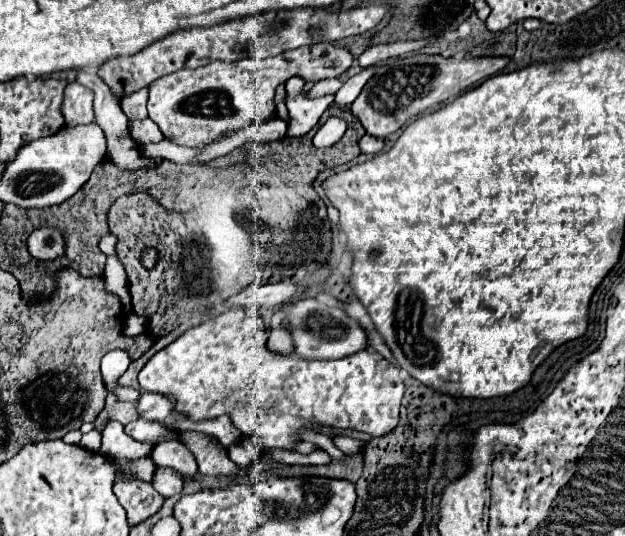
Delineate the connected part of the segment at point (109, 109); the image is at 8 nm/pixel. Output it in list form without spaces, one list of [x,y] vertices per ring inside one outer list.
[[[78,70],[76,82],[94,90],[93,108],[95,122],[98,122],[98,126],[104,130],[104,134],[106,134],[106,138],[108,138],[108,158],[110,158],[114,164],[118,164],[118,168],[138,170],[138,168],[142,168],[142,166],[150,166],[150,164],[158,164],[158,162],[160,162],[160,160],[144,158],[144,156],[138,152],[134,140],[130,138],[130,132],[128,132],[128,118],[126,118],[126,114],[124,114],[122,108],[120,108],[120,100],[114,96],[114,92],[110,92],[110,86],[104,84],[104,80],[100,80],[98,74],[90,74],[90,72]]]

